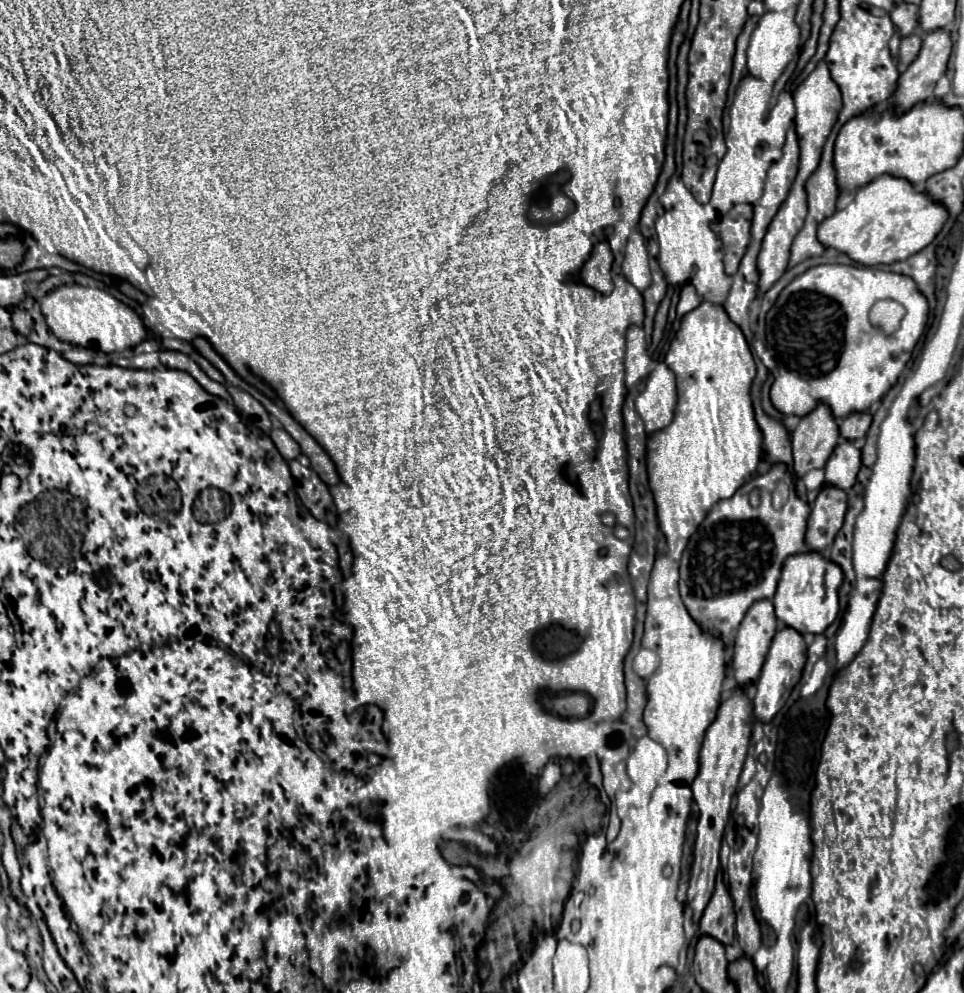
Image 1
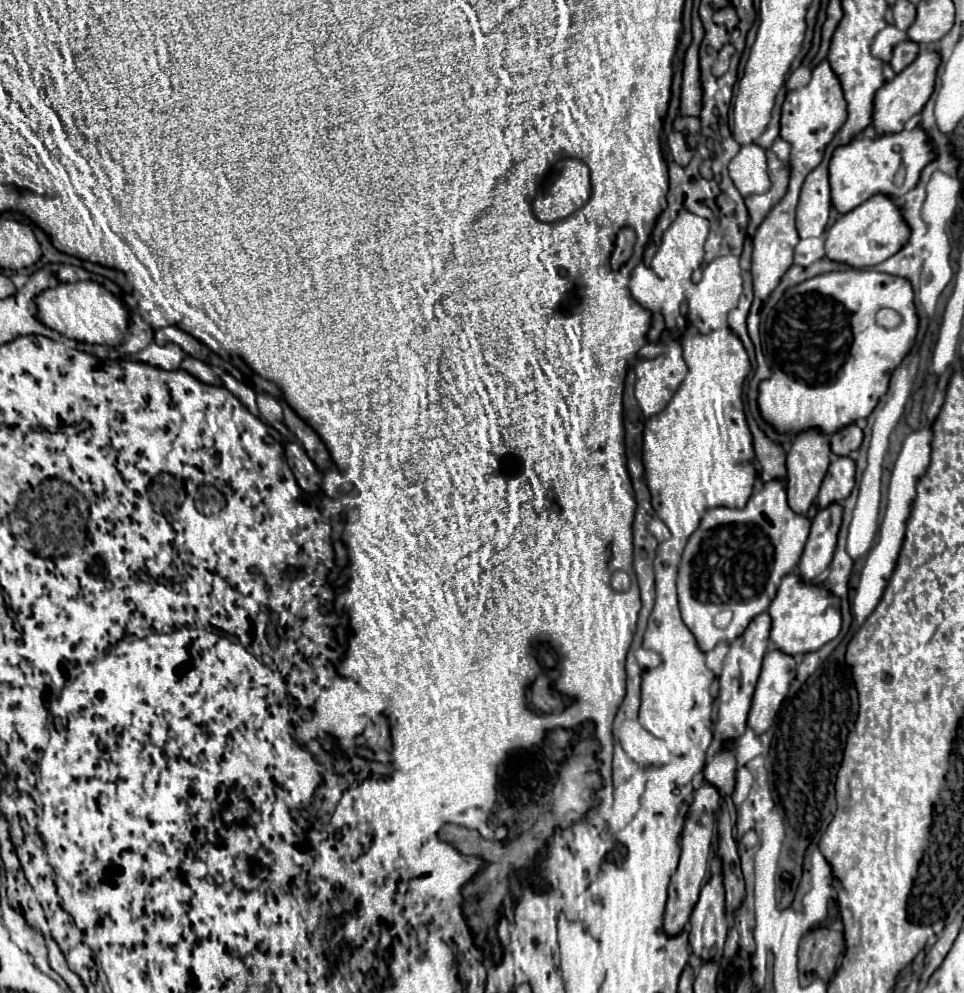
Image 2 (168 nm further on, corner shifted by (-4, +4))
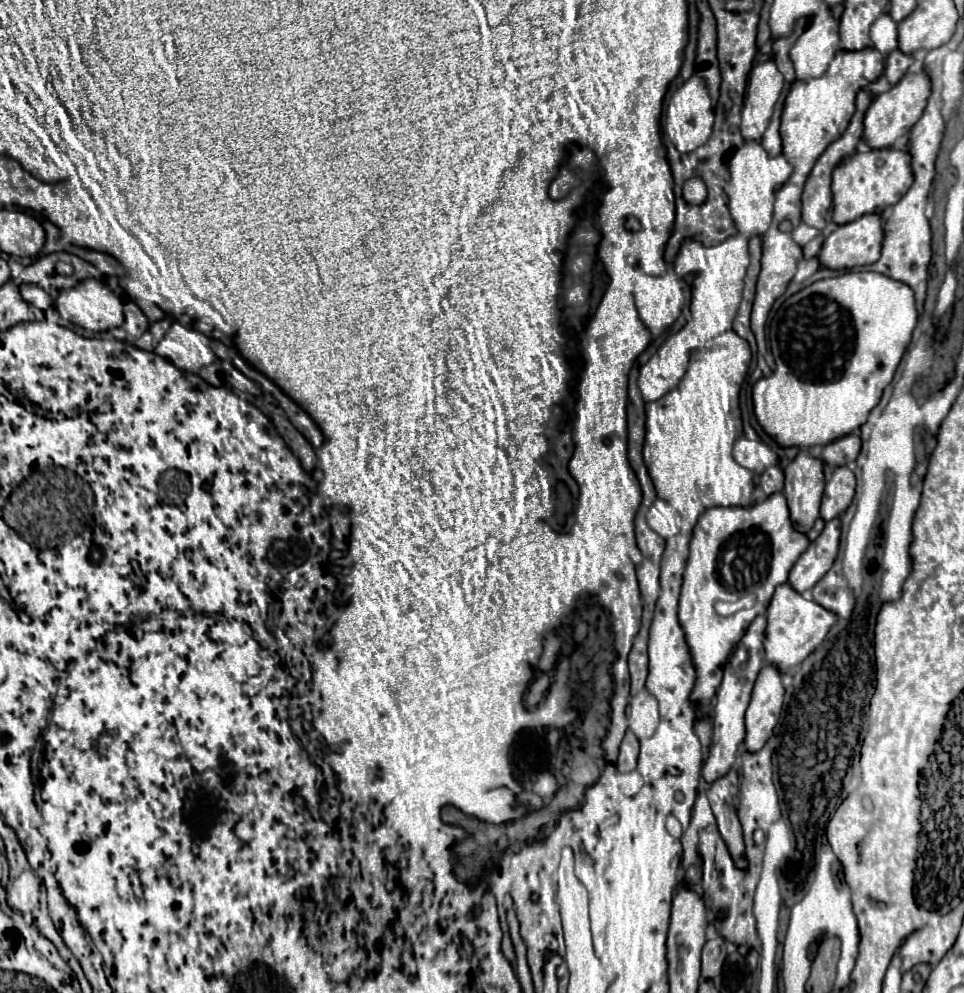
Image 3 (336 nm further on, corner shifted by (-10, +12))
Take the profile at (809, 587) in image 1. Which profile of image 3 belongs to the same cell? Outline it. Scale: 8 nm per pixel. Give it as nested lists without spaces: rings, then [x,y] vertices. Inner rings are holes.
[[[782,584],[778,586],[778,590],[774,590],[774,596],[766,612],[766,620],[766,662],[776,666],[780,674],[786,674],[790,668],[802,664],[804,658],[822,644],[828,630],[836,624],[836,614],[830,614],[812,600],[804,600],[796,590],[790,588],[790,584]]]

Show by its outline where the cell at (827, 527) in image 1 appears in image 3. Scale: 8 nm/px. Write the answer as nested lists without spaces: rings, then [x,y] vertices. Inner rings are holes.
[[[832,520],[826,524],[824,532],[806,548],[806,552],[796,560],[790,570],[788,584],[798,594],[810,590],[832,568],[834,558],[838,554],[838,538],[840,526],[838,520]]]

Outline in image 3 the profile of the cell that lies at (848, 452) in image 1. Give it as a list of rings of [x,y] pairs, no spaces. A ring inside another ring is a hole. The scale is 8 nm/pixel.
[[[846,466],[836,468],[832,472],[832,476],[828,478],[826,488],[824,488],[820,518],[824,522],[830,522],[830,520],[838,518],[852,504],[854,488],[856,488],[854,474]]]

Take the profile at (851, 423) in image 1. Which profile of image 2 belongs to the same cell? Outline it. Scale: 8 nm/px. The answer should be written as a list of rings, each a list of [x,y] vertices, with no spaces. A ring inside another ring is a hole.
[[[850,424],[838,432],[834,432],[830,436],[830,446],[832,446],[832,452],[838,454],[838,456],[848,456],[850,452],[858,450],[860,444],[862,444],[862,430],[856,426],[856,424]]]

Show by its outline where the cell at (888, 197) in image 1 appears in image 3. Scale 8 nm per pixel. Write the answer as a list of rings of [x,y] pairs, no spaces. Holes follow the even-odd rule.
[[[866,214],[850,224],[838,226],[822,244],[818,260],[830,270],[848,270],[874,264],[882,246],[882,218]]]

